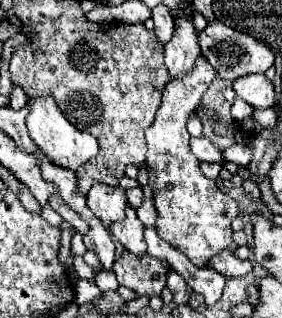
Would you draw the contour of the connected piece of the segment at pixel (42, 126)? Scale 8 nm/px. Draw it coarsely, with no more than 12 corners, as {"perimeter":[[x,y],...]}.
{"perimeter":[[31,96],[29,136],[53,164],[77,170],[97,154],[53,96]]}

